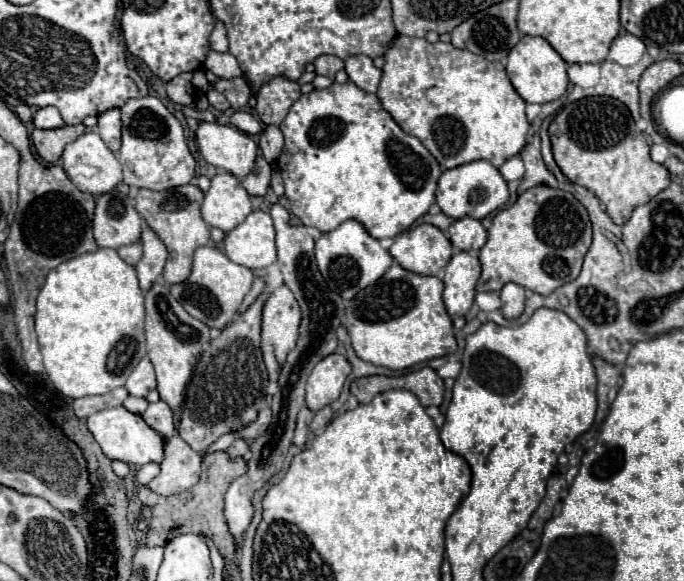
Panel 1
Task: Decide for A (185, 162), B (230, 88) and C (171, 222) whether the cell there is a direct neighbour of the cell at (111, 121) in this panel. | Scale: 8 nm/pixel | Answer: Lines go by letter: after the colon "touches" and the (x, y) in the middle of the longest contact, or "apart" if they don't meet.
A: touches (120, 131)
B: apart
C: apart

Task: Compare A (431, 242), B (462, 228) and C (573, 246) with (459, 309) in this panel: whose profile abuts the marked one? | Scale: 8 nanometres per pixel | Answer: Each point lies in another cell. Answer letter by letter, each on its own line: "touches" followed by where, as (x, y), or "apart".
A: touches (447, 262)
B: touches (465, 250)
C: touches (480, 273)

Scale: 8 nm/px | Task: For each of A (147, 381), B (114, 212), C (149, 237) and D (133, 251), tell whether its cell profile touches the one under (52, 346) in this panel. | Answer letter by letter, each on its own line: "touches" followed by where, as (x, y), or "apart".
A: touches (133, 370)
B: touches (107, 247)
C: touches (138, 280)
D: touches (123, 259)

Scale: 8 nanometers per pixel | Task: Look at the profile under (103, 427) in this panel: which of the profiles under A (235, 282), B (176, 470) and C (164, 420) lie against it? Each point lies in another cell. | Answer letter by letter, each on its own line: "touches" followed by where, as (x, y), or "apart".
A: apart
B: touches (164, 452)
C: touches (152, 427)

